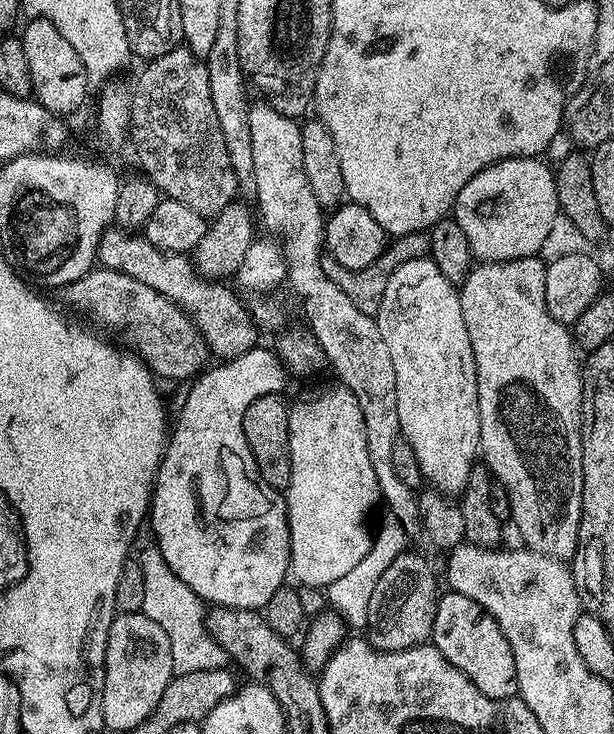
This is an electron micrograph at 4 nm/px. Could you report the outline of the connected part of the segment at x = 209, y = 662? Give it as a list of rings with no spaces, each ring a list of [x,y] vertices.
[[[149,546],[138,557],[138,563],[142,570],[142,578],[146,578],[146,599],[142,602],[142,610],[150,620],[158,622],[166,638],[170,638],[173,673],[190,674],[194,670],[225,667],[229,658],[217,640],[208,633],[205,605],[199,596],[192,593],[190,586],[186,586],[186,582],[182,582],[174,574],[174,570],[170,570],[170,566],[166,566],[166,558],[162,558],[160,549]]]

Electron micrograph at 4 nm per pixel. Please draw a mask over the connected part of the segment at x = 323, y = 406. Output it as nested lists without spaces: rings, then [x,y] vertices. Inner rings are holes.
[[[339,382],[324,384],[321,388],[312,388],[300,396],[300,401],[294,403],[288,409],[288,425],[290,426],[290,462],[292,463],[292,477],[286,489],[286,507],[288,510],[288,533],[290,534],[290,550],[292,559],[290,561],[290,576],[297,585],[305,584],[308,588],[327,589],[330,582],[338,582],[342,574],[351,570],[357,562],[362,562],[372,545],[373,533],[368,532],[368,511],[380,500],[380,487],[378,478],[374,478],[374,465],[370,463],[370,450],[366,450],[366,422],[362,422],[362,410],[358,406],[358,398],[350,389]]]

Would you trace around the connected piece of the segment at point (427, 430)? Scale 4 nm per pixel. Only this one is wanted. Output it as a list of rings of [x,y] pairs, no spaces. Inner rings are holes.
[[[430,258],[405,262],[390,274],[382,306],[374,319],[394,362],[400,435],[414,450],[425,481],[437,492],[459,494],[464,491],[466,478],[470,478],[470,470],[480,451],[480,411],[474,354],[470,334],[466,334],[466,322],[462,322],[457,285],[451,284]]]

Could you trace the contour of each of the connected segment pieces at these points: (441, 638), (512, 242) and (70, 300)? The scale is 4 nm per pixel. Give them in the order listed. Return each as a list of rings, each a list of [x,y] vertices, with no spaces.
[[[451,590],[445,591],[436,601],[436,617],[432,627],[431,643],[447,660],[482,694],[495,700],[510,700],[519,693],[516,681],[516,663],[510,650],[510,642],[506,642],[506,634],[494,622],[494,618],[484,611],[478,602],[466,598],[466,594],[458,594]]]
[[[534,156],[499,160],[486,166],[456,199],[454,218],[466,233],[473,257],[480,262],[517,260],[539,253],[556,216],[561,214],[556,173]]]
[[[96,266],[82,278],[64,285],[59,289],[58,296],[61,296],[74,311],[89,316],[94,323],[101,324],[102,327],[109,328],[112,332],[117,332],[121,336],[119,339],[135,352],[157,377],[165,376],[168,380],[188,382],[205,371],[206,365],[209,363],[209,361],[207,362],[210,360],[208,343],[202,338],[202,334],[194,326],[194,322],[189,316],[174,302],[170,302],[170,298],[158,294],[158,290],[150,290],[150,286],[146,286],[146,282],[138,282],[138,278],[130,278],[130,274],[122,274],[109,268]]]

